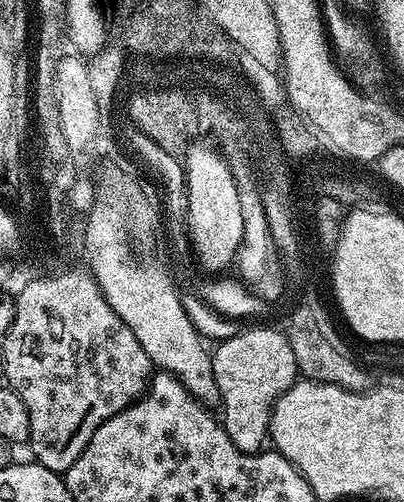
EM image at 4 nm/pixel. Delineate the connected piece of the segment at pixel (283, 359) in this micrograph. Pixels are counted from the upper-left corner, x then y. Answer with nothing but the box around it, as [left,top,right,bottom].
[212,329,300,453]

